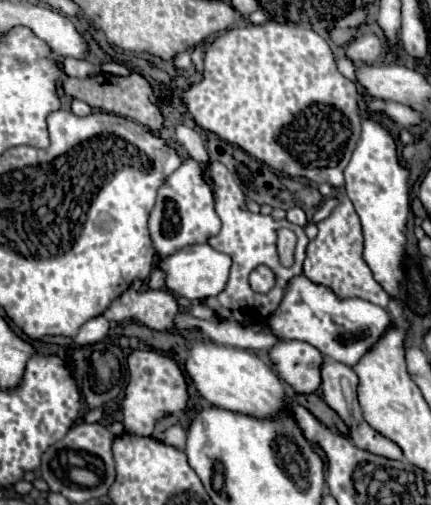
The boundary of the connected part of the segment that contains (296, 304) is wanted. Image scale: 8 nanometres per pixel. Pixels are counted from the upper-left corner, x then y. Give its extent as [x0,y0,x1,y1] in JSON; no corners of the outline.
[268,274,392,366]

